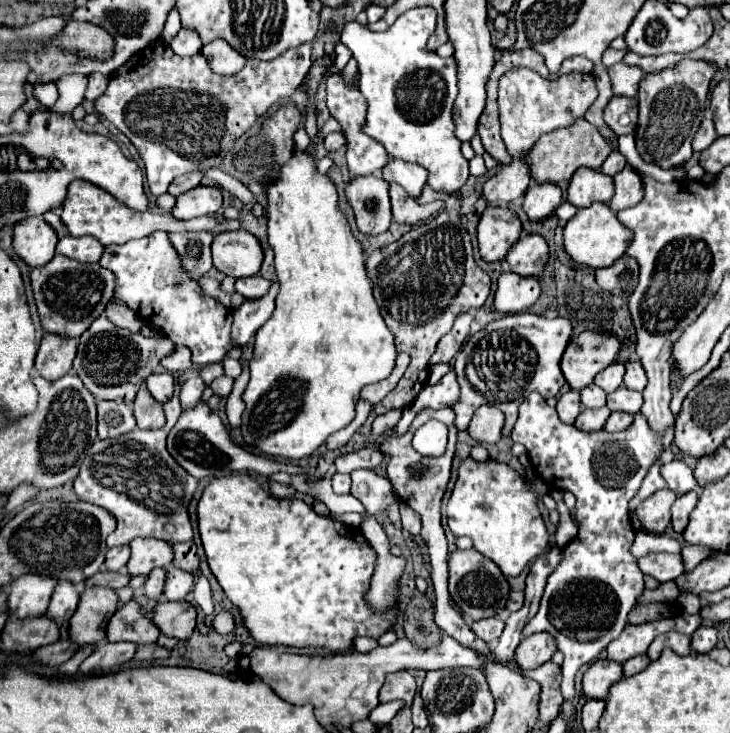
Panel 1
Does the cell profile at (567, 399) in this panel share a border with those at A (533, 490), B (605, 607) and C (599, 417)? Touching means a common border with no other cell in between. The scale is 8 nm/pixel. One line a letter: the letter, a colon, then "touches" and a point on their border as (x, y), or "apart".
A: apart
B: touches (560, 419)
C: touches (577, 416)

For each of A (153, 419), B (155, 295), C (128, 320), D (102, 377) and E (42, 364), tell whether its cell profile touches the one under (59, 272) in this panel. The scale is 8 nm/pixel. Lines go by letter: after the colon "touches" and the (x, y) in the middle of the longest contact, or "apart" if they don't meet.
A: apart
B: touches (111, 273)
C: touches (107, 304)
D: touches (89, 326)
E: touches (62, 335)

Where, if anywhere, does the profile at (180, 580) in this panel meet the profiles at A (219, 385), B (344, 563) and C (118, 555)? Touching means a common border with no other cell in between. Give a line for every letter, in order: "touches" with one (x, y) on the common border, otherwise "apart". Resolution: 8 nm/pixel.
A: apart
B: apart
C: apart

